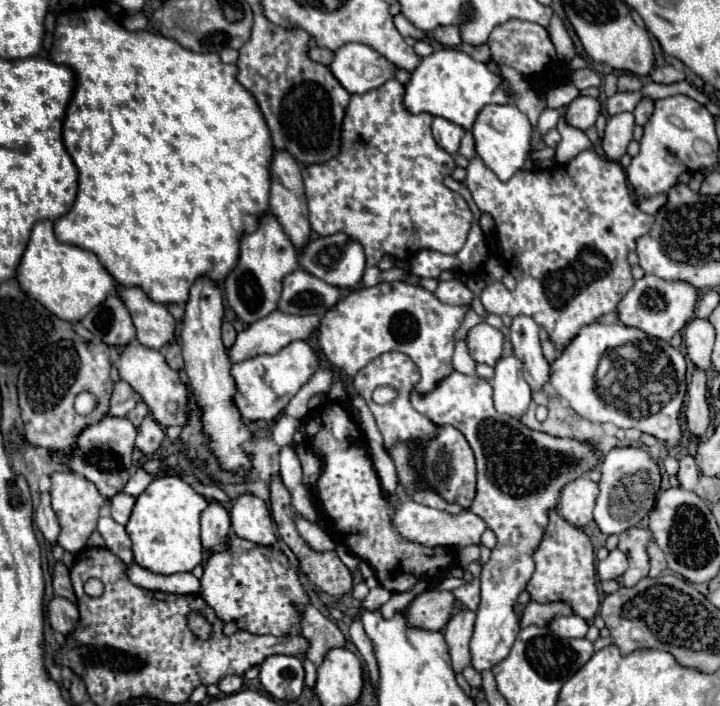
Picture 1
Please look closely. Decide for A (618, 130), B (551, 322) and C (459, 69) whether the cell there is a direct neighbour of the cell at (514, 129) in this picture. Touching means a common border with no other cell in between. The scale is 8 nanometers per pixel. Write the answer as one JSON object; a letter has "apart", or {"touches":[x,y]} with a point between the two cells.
{"A":"apart","B":{"touches":[494,172]},"C":{"touches":[483,107]}}

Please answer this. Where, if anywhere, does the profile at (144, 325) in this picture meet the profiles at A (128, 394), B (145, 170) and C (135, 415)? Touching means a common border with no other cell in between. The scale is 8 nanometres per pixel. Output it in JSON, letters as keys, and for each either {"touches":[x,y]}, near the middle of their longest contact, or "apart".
{"A":"apart","B":{"touches":[144,293]},"C":"apart"}

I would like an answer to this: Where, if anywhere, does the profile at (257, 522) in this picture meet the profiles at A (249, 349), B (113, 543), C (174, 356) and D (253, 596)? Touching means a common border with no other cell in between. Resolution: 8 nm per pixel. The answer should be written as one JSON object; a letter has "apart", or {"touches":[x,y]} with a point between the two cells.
{"A":"apart","B":"apart","C":"apart","D":{"touches":[252,541]}}

